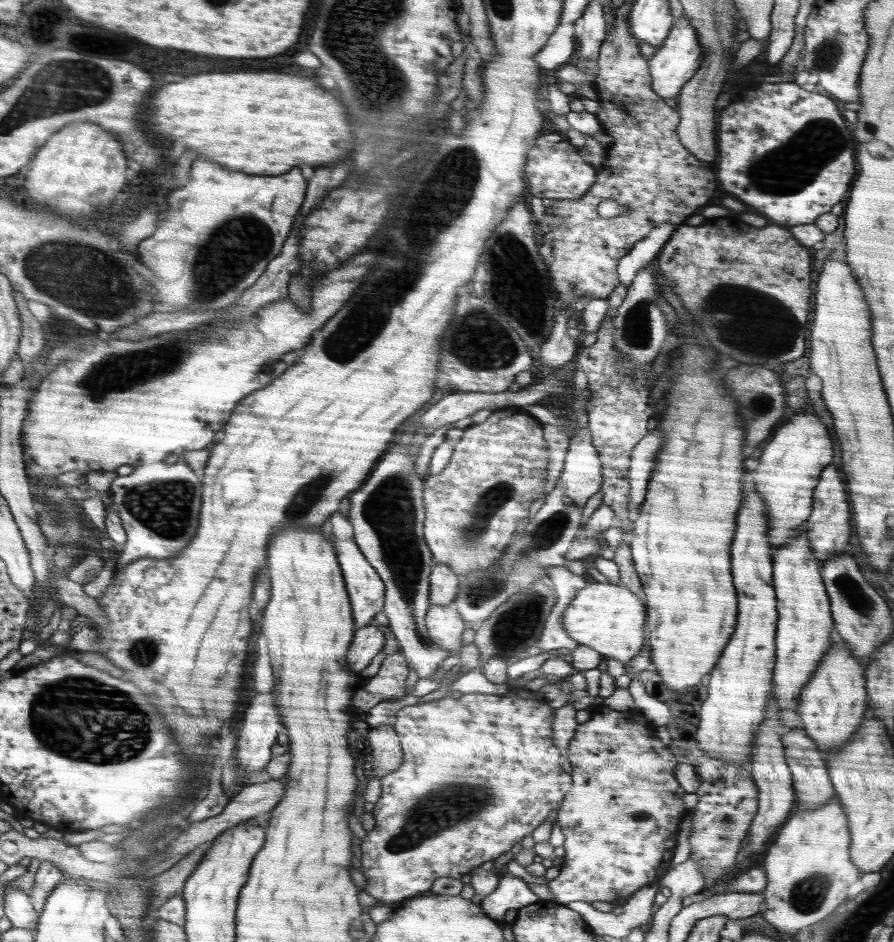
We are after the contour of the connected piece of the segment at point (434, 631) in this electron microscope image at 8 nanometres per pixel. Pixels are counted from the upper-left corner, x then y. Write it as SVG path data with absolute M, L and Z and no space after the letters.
M431 604L425 616L425 625L432 642L452 654L462 648L465 620L454 606Z

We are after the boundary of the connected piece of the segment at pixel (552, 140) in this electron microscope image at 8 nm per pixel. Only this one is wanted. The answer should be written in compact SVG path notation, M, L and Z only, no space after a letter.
M558 132L546 133L536 138L524 164L524 181L528 182L526 195L546 202L580 199L596 182L596 170L583 160L583 149L583 146L570 144L567 135Z

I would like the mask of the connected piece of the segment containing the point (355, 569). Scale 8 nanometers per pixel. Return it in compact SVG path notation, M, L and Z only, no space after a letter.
M335 538L332 545L336 549L338 564L342 569L345 587L347 588L352 608L352 620L354 620L354 627L357 631L375 622L374 616L383 610L385 584L380 576L378 576L376 570L374 570L374 567L364 558L364 554L360 552L360 548L358 548L353 538L350 538L350 540Z

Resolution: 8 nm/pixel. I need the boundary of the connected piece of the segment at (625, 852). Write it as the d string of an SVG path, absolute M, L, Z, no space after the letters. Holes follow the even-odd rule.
M612 710L606 714L596 714L584 724L578 724L564 752L572 766L569 774L574 790L568 792L566 800L558 807L560 826L565 834L564 864L560 866L558 876L547 880L553 900L561 905L574 901L592 904L599 900L623 907L634 892L644 885L659 882L671 868L680 824L688 813L684 804L684 796L688 795L674 774L678 760L656 738L646 736L644 728L646 722L636 724L628 712ZM622 722L630 724L628 732L624 732L626 736L620 732Z

